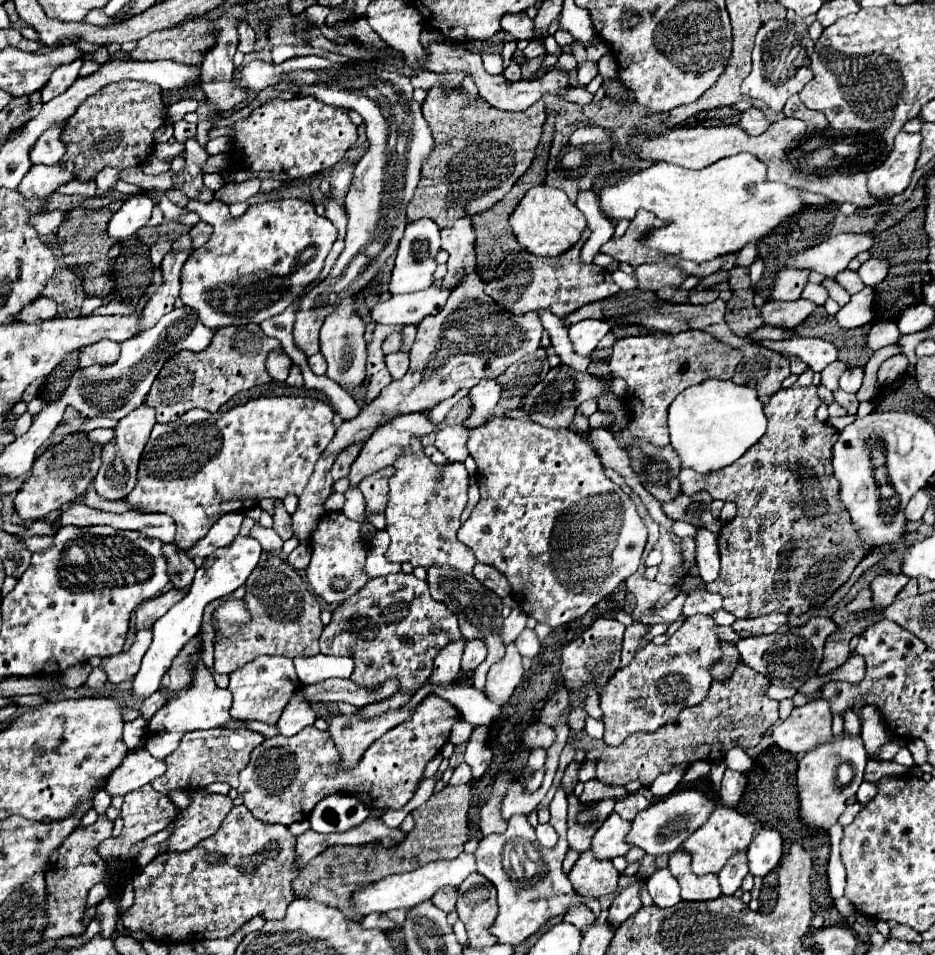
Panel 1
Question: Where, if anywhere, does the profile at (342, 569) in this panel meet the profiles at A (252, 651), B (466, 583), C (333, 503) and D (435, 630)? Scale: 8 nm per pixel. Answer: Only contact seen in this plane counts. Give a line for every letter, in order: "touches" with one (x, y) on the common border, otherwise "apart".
A: touches (310, 588)
B: apart
C: touches (333, 511)
D: touches (355, 592)

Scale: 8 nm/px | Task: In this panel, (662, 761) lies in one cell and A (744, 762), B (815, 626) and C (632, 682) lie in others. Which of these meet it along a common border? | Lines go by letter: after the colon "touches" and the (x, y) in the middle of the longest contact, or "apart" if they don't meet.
A: touches (734, 747)
B: touches (756, 671)
C: touches (666, 723)

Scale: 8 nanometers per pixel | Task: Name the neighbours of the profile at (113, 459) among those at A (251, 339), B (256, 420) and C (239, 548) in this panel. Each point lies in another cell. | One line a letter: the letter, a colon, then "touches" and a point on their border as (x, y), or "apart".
A: touches (153, 407)
B: touches (138, 462)
C: apart

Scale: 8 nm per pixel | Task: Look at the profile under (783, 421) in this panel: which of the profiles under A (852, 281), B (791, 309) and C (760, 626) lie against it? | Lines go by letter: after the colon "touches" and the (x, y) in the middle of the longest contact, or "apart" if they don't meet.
A: apart
B: apart
C: touches (761, 615)

